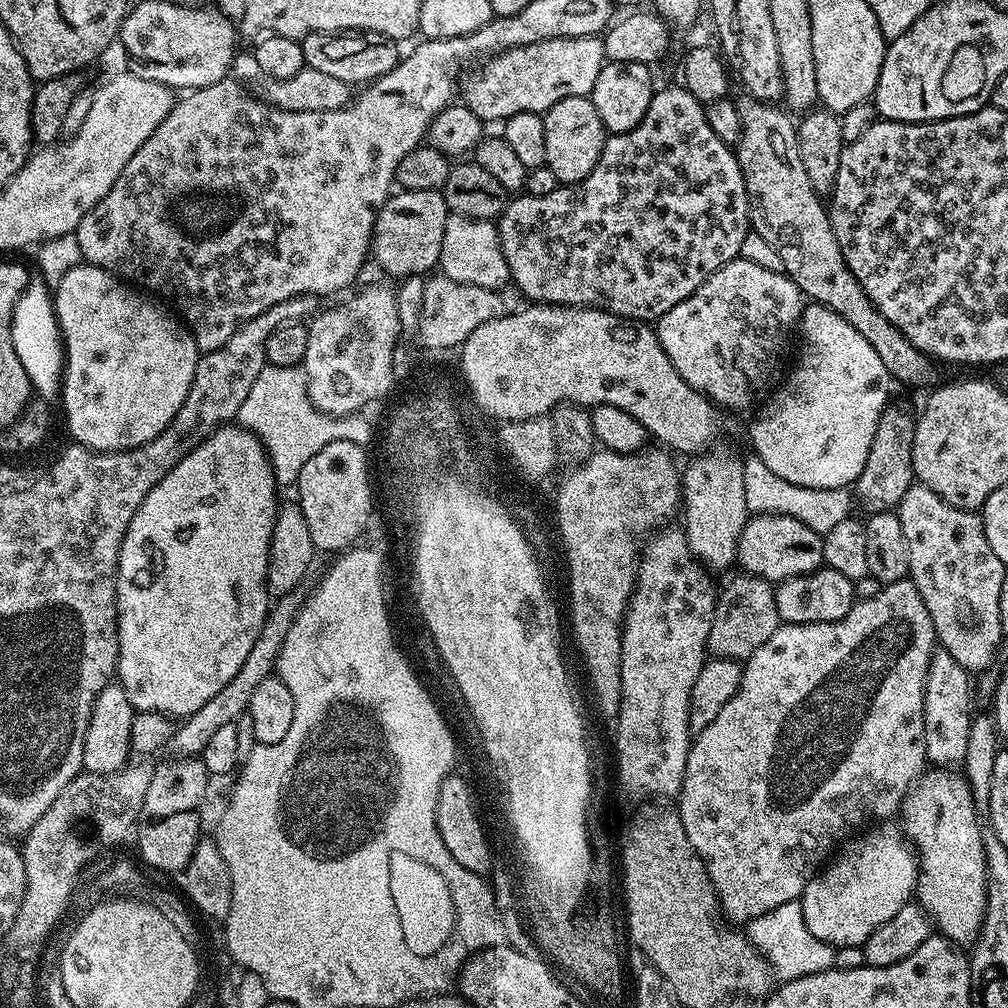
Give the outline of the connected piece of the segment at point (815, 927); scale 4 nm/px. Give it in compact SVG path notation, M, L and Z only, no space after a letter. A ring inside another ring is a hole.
M892 822L877 823L853 835L843 841L835 856L804 887L799 899L802 918L806 918L810 934L834 950L863 946L882 922L890 922L890 918L913 899L918 861L903 831Z

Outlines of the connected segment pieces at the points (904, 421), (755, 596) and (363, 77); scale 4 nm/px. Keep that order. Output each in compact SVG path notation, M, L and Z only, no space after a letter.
M889 406L884 409L874 434L874 442L870 446L870 454L866 458L866 466L862 466L862 474L854 485L854 496L865 508L865 513L890 512L899 505L902 494L912 483L912 451L914 450L914 430L916 416L904 408Z
M739 574L717 595L716 611L712 614L712 625L708 635L707 651L713 657L724 656L727 660L748 659L778 630L781 618L776 609L776 590L769 581L760 576Z
M315 32L299 41L304 63L353 86L364 86L394 70L402 59L397 41L377 32Z

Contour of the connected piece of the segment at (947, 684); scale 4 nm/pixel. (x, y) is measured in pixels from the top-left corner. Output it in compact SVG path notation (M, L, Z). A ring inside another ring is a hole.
M943 650L933 652L926 674L924 691L924 750L929 765L945 770L963 765L966 758L966 742L970 738L972 712L972 684L970 674L950 654Z

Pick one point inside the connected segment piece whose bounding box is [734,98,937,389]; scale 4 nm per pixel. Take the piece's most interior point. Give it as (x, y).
(787, 211)

